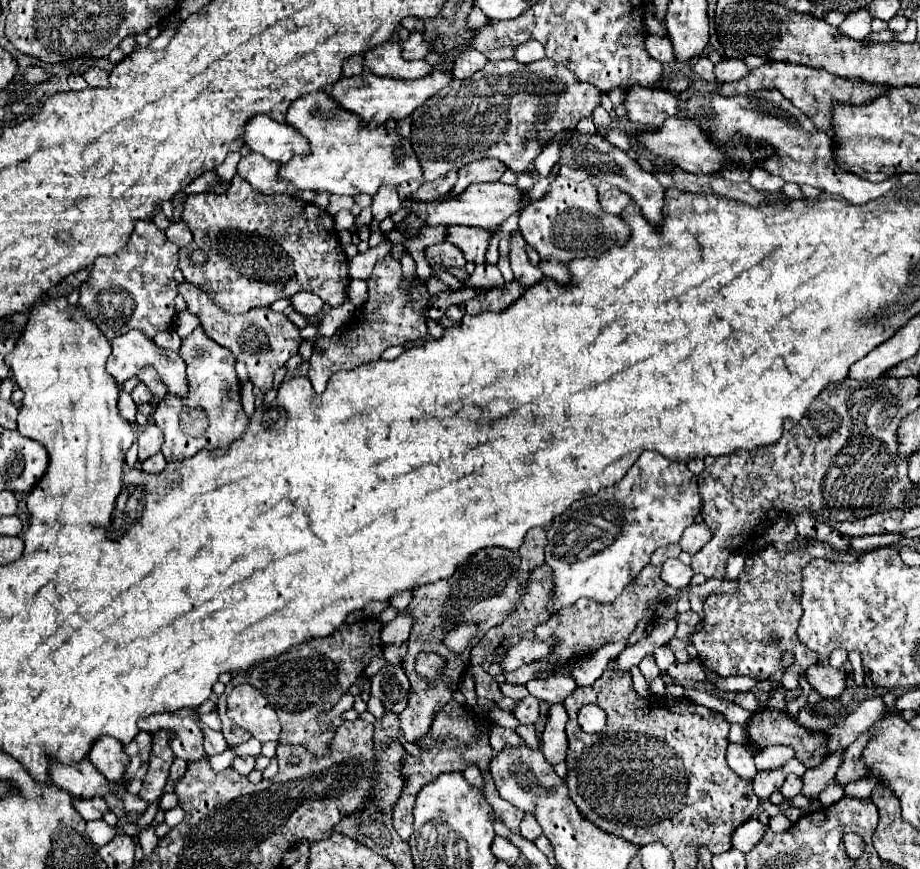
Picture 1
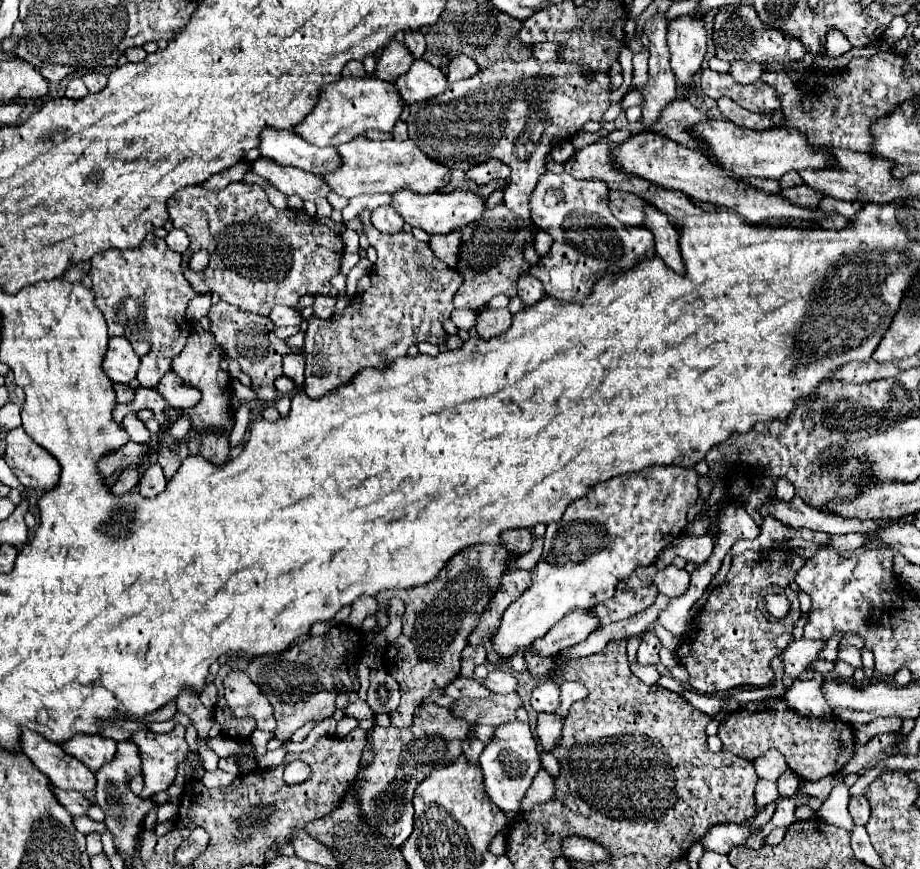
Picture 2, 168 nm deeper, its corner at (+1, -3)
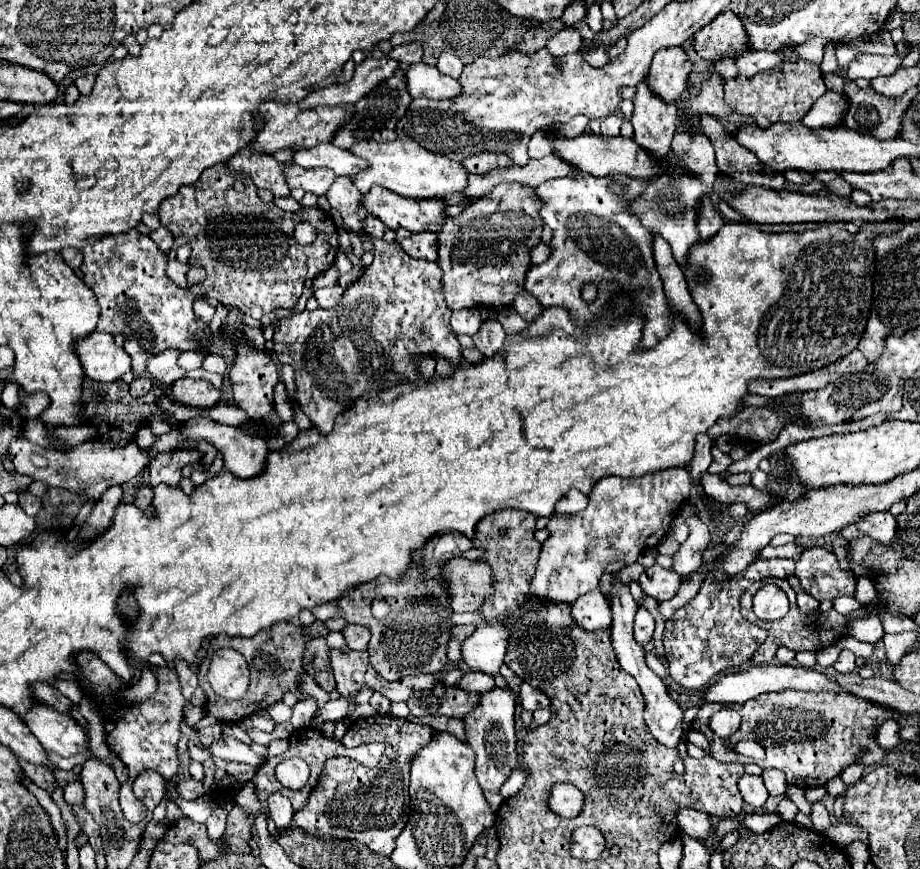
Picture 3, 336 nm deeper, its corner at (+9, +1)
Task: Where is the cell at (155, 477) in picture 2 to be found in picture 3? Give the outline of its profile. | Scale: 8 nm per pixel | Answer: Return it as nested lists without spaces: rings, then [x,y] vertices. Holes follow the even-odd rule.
[[[139,486],[137,492],[135,492],[135,504],[139,508],[149,508],[151,506],[151,500],[153,500],[151,486]]]

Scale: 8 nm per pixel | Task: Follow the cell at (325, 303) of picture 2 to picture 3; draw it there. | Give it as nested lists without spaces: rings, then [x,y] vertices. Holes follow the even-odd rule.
[[[333,286],[333,288],[317,290],[313,296],[319,302],[319,308],[331,310],[331,308],[335,308],[339,304],[339,294],[343,294],[343,288],[341,286]]]

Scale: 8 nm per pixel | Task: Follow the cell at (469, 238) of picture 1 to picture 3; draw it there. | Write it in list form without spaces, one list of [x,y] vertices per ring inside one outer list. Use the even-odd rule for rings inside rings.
[[[435,232],[411,234],[407,238],[401,238],[399,244],[413,258],[425,258],[425,260],[437,262],[437,234]]]

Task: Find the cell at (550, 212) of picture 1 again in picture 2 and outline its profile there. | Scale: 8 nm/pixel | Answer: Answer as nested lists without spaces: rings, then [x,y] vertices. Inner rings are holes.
[[[545,172],[533,190],[533,196],[529,200],[531,208],[531,220],[535,226],[547,234],[553,236],[553,246],[551,250],[541,258],[537,266],[531,266],[531,276],[535,276],[541,284],[545,294],[565,300],[565,302],[581,302],[589,296],[593,290],[593,284],[601,280],[607,274],[619,274],[629,268],[635,268],[639,262],[653,258],[655,256],[655,242],[653,234],[643,228],[643,226],[627,226],[621,224],[609,210],[609,188],[603,180],[577,180],[569,174],[555,174],[555,172]]]

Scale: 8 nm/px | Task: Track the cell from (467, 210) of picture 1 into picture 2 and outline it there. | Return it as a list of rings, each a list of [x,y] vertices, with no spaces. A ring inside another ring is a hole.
[[[455,190],[455,192],[435,192],[429,196],[417,196],[415,192],[395,192],[391,198],[391,206],[395,212],[411,226],[411,228],[421,228],[427,234],[449,234],[455,232],[457,228],[475,222],[481,218],[485,210],[485,200],[471,190]]]

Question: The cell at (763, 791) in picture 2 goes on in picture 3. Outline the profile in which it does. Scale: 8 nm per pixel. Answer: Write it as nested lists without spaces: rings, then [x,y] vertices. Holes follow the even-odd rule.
[[[751,774],[741,776],[739,790],[741,790],[743,800],[753,808],[761,808],[765,804],[765,800],[769,798],[769,792],[767,792],[761,776],[751,776]]]

